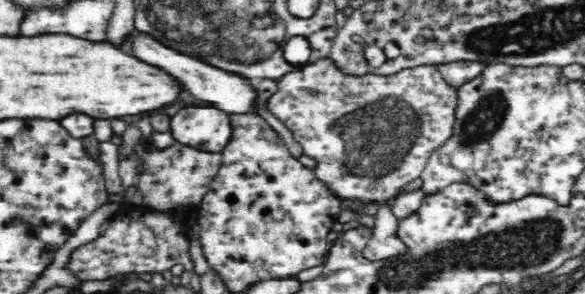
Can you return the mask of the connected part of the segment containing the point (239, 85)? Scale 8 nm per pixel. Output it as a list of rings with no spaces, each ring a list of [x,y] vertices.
[[[130,32],[130,34],[126,34],[126,38],[122,40],[122,46],[128,46],[136,58],[142,58],[144,62],[150,62],[150,64],[154,64],[154,66],[162,66],[164,70],[170,70],[170,74],[174,74],[174,76],[182,78],[182,82],[186,82],[186,88],[188,88],[196,98],[206,100],[206,102],[212,102],[212,106],[216,106],[216,108],[220,108],[220,110],[226,110],[227,113],[256,111],[258,97],[256,97],[256,93],[254,93],[252,81],[248,79],[244,79],[239,75],[234,76],[234,74],[228,74],[228,72],[224,72],[224,70],[218,70],[218,68],[214,68],[214,66],[210,66],[210,64],[200,62],[198,58],[180,54],[178,50],[164,46],[162,42],[158,42],[156,38],[152,38],[152,36],[146,34],[146,32]]]

